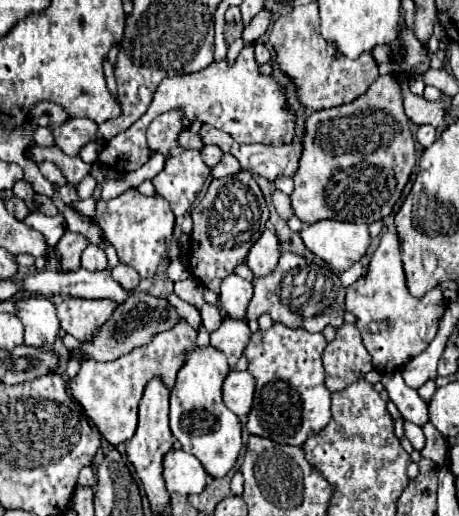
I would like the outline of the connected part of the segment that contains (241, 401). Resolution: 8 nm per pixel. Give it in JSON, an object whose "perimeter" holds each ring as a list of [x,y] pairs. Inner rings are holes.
{"perimeter":[[[230,371],[224,381],[224,403],[226,407],[246,423],[254,399],[254,377],[248,371]]]}

